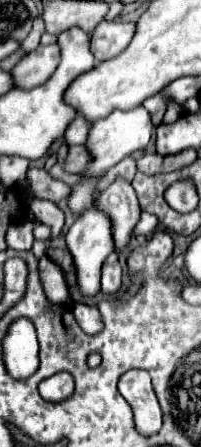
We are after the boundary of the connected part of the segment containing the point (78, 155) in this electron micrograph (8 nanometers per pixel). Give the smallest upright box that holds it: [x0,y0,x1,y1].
[65,146,91,172]

